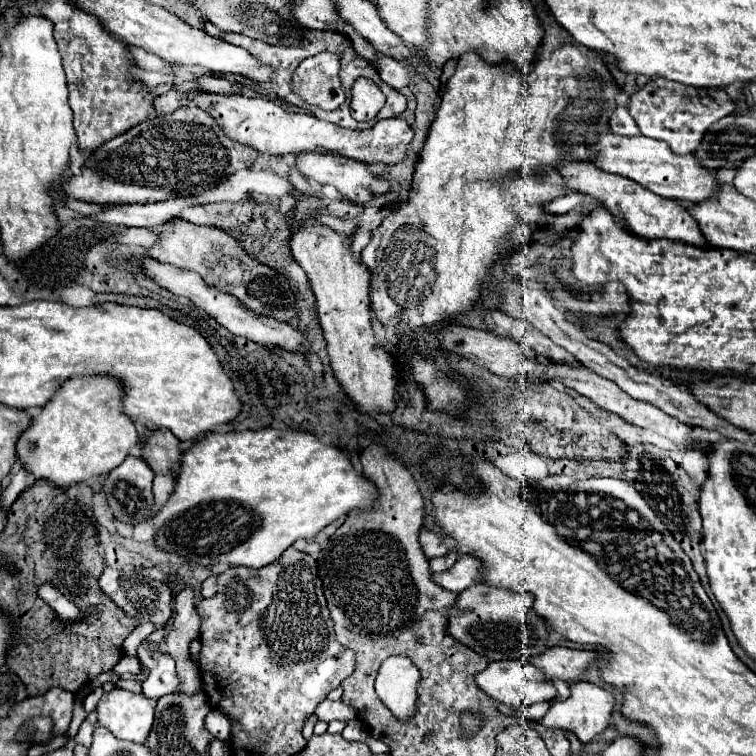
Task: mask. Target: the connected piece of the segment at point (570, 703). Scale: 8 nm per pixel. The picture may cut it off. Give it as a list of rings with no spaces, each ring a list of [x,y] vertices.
[[[575,683],[571,687],[571,695],[565,701],[557,701],[551,705],[551,709],[547,711],[547,715],[538,720],[541,725],[545,727],[559,727],[559,729],[573,729],[575,735],[579,737],[581,743],[589,743],[591,737],[595,737],[597,733],[601,733],[603,729],[609,727],[609,719],[613,713],[613,693],[597,687],[593,683]]]

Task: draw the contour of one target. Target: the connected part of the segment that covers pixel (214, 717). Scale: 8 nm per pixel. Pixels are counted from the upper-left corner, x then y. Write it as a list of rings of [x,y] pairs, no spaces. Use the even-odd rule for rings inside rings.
[[[211,709],[205,717],[205,729],[209,729],[209,733],[221,741],[229,739],[229,731],[231,731],[231,721],[227,715],[223,715],[217,709]]]

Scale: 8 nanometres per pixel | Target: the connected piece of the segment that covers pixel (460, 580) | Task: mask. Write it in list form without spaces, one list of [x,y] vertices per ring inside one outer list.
[[[461,555],[451,569],[447,569],[443,573],[437,573],[437,575],[433,573],[433,581],[447,591],[461,593],[463,589],[477,583],[479,571],[481,571],[481,563],[475,557]]]

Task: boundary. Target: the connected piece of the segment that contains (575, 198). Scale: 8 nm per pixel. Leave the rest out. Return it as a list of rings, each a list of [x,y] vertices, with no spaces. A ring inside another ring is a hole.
[[[567,193],[563,197],[557,197],[549,203],[543,205],[543,211],[551,213],[551,215],[565,215],[567,211],[571,211],[573,207],[577,207],[581,201],[583,201],[585,195],[579,195],[579,193]]]

